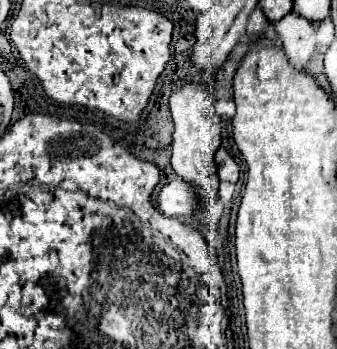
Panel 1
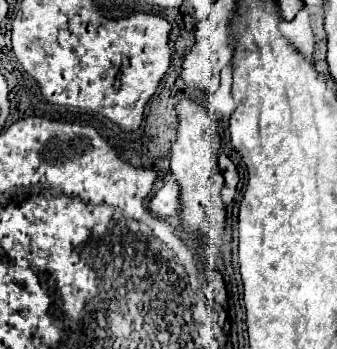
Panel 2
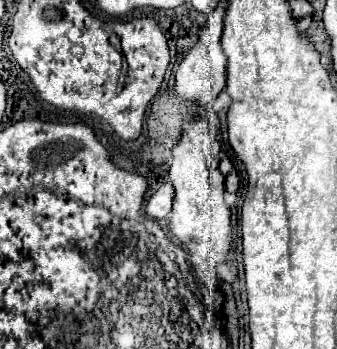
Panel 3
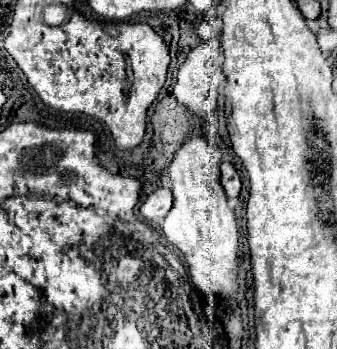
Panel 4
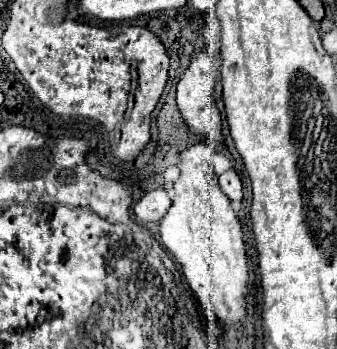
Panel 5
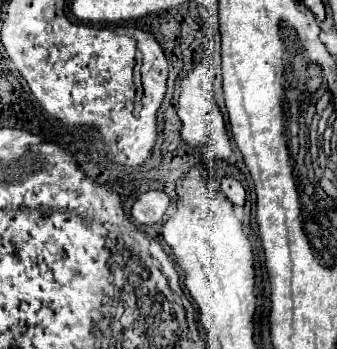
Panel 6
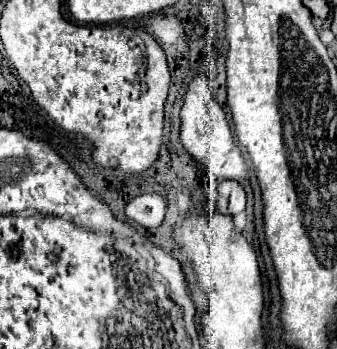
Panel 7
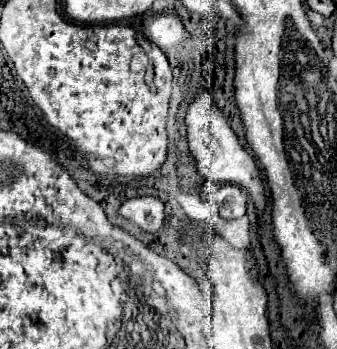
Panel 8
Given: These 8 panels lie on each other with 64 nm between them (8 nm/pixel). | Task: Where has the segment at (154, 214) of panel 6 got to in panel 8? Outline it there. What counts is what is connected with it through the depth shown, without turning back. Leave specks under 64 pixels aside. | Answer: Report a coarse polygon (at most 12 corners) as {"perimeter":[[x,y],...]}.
{"perimeter":[[136,196],[120,214],[144,232],[164,224],[164,202]]}

